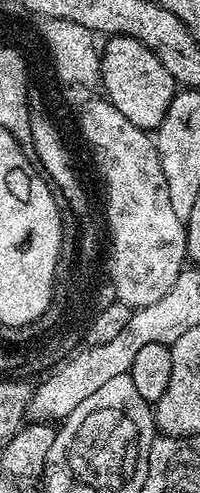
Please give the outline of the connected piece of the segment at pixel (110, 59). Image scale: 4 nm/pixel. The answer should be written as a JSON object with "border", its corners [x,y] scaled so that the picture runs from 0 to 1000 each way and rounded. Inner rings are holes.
{"border":[[[550,73],[525,101],[500,101],[500,170],[525,176],[520,195],[630,241],[655,241],[675,258],[730,266],[775,266],[815,249],[815,233],[835,233],[835,217],[855,217],[865,191],[895,174],[855,152],[835,152],[835,136],[795,128],[795,120],[715,87],[650,75]]]}

